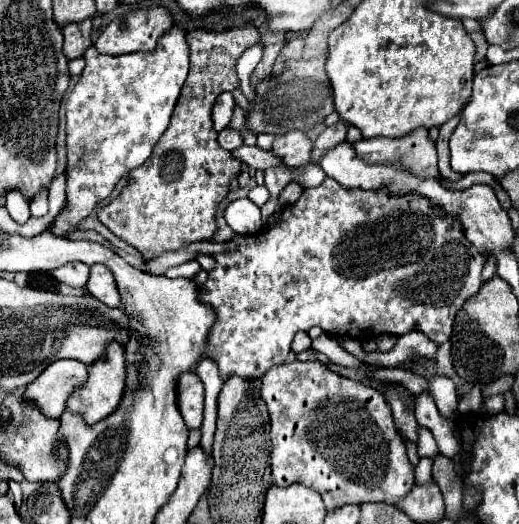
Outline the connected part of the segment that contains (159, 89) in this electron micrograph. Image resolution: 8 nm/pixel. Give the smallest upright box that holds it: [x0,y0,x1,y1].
[53,26,189,236]

